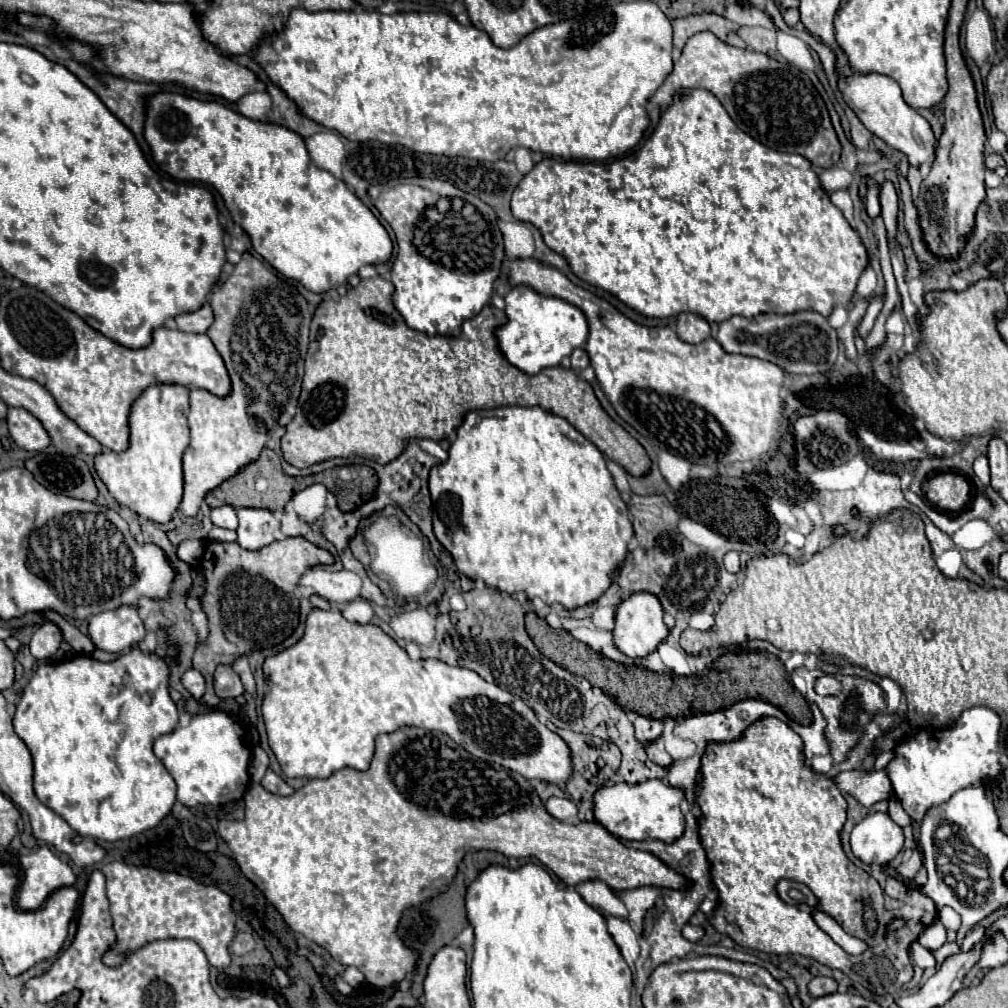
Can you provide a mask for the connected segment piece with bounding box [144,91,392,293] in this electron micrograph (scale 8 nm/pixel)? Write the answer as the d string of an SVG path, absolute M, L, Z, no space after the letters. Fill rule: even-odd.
M158 91L150 97L146 97L146 103L144 103L144 137L150 145L150 151L152 151L152 157L154 161L164 169L168 171L168 175L172 175L174 179L180 179L180 181L202 181L202 183L208 183L212 185L224 199L226 203L226 209L230 211L232 219L236 225L240 225L252 239L252 245L254 249L274 267L278 269L284 277L290 277L290 279L296 279L300 281L306 289L314 291L314 293L324 293L328 289L336 289L340 285L346 283L346 279L350 275L356 275L358 269L362 265L374 265L374 263L382 263L382 261L388 261L390 255L392 255L392 241L388 237L388 231L382 227L382 223L374 217L374 213L352 193L346 189L344 181L336 179L332 173L316 167L306 151L306 145L304 145L304 139L286 129L286 127L280 127L280 125L274 125L274 123L262 123L262 121L254 121L254 119L248 119L244 115L240 115L238 111L218 103L218 101L200 101L200 99L194 99L194 97L188 97L188 95L182 95L182 93L172 93L172 91Z

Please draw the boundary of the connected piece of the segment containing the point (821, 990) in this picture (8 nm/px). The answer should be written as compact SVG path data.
M818 975L818 977L814 977L814 979L810 981L808 989L810 989L810 993L812 993L814 997L822 997L822 995L828 995L828 993L836 993L838 983L836 983L832 977L822 977L822 975Z

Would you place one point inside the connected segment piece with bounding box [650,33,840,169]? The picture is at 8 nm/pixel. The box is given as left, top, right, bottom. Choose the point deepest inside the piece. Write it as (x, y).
(775, 103)

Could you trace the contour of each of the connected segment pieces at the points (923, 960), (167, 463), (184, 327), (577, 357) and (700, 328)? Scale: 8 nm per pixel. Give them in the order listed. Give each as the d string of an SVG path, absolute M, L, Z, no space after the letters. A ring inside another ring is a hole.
M914 941L914 943L910 945L908 953L910 953L910 959L912 959L918 967L922 967L922 969L926 969L926 967L936 967L934 955L932 955L928 949L924 949L918 941Z
M152 385L130 409L130 445L122 453L104 449L94 457L94 469L110 495L128 509L156 523L166 523L182 497L182 455L190 443L188 429L188 387Z
M204 303L200 309L190 313L180 313L174 317L180 331L186 333L206 333L208 325L212 323L212 309L208 303Z
M576 349L572 355L570 355L570 369L572 371L580 371L580 369L586 369L588 367L588 357L584 353L584 349Z
M686 311L678 315L676 333L686 343L702 343L704 339L710 337L710 323L704 317Z

